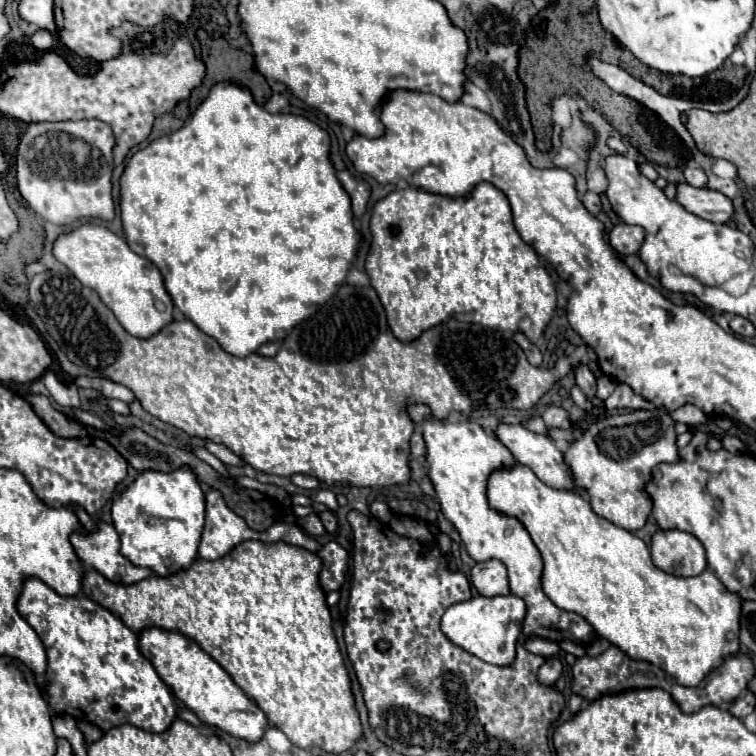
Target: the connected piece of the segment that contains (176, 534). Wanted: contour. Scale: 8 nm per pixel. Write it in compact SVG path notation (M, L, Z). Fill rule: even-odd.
M188 467L172 473L144 471L112 505L114 527L120 535L120 553L132 565L148 567L158 577L186 571L198 559L204 511L204 493Z

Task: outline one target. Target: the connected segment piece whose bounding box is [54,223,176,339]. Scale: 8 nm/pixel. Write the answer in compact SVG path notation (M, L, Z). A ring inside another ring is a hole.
M84 223L68 235L60 235L54 243L54 257L64 263L84 287L94 289L102 303L114 311L120 325L138 339L150 339L170 325L174 317L174 303L164 287L158 267L134 253L126 239L114 235L106 227ZM156 301L164 303L164 311L156 309Z

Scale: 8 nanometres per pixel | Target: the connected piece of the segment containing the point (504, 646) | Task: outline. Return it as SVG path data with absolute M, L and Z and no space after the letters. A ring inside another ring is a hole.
M500 595L500 597L472 597L464 603L456 603L446 609L442 615L442 631L444 635L458 645L460 649L476 655L478 659L492 665L512 665L516 659L516 643L522 633L526 607L524 601L516 595Z

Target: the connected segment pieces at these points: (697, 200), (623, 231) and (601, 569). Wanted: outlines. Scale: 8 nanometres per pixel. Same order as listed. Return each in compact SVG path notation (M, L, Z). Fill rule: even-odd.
M684 183L684 185L678 185L678 203L686 211L702 219L708 219L712 223L732 223L734 205L720 191L710 191L706 187L696 189Z
M618 223L610 231L610 245L620 253L620 255L634 255L640 251L642 243L646 239L646 231L642 227L632 227L626 223Z
M518 465L514 469L494 471L488 479L488 501L494 509L520 519L532 535L542 553L542 587L548 599L560 609L584 617L600 637L620 647L628 657L654 663L680 685L694 687L712 669L738 653L736 635L740 629L740 597L728 591L714 571L704 569L700 575L688 579L664 573L654 567L650 551L640 537L596 515L586 497L544 485L528 467ZM728 633L734 635L730 643L726 639Z

